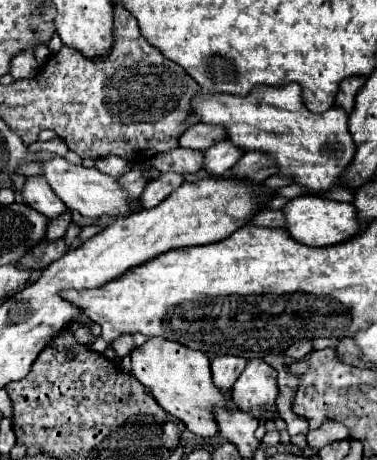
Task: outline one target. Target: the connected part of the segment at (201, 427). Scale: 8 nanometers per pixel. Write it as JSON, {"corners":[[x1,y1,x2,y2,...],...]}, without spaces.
{"corners":[[151,337,131,351,131,373,147,389,151,389,151,395,167,413,183,421,187,429,197,437,211,437,217,433,217,423,211,413,213,407,227,405,227,409,235,409,235,405,231,401,225,401,221,391,213,385,207,355,203,351,189,349,187,345]]}

